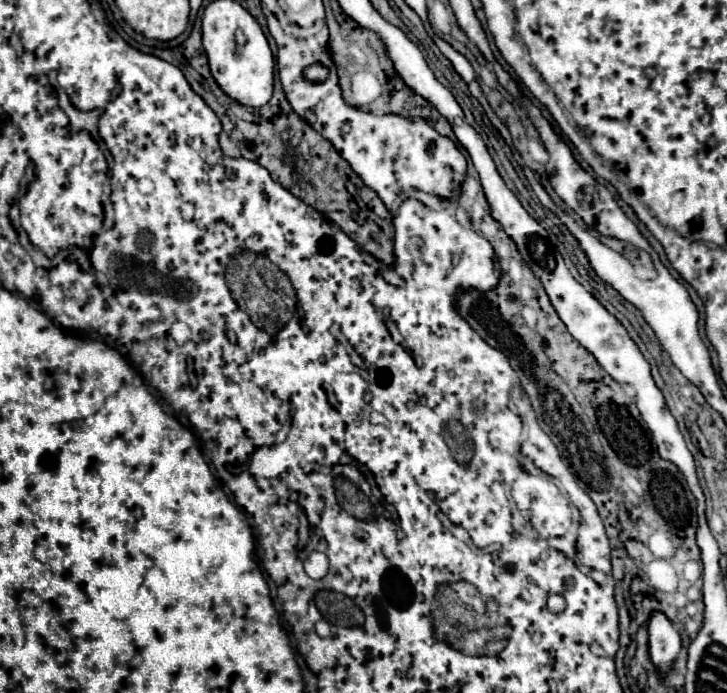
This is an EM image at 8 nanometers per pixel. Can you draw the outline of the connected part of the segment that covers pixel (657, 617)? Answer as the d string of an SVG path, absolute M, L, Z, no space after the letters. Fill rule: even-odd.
M652 611L647 627L650 659L658 673L668 673L680 653L682 637L662 611Z

